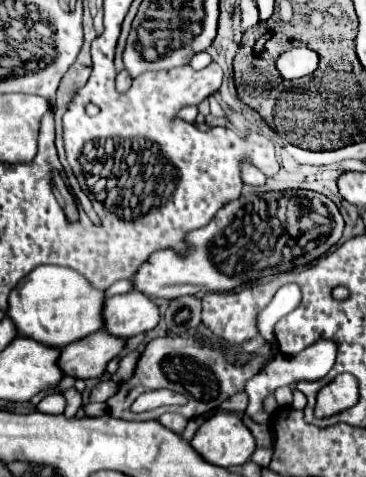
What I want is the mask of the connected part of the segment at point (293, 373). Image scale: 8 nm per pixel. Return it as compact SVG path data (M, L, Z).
M317 340L313 346L305 348L301 354L297 356L285 356L285 354L277 354L275 360L271 360L263 370L259 370L245 386L245 392L249 394L249 406L247 406L247 416L251 420L255 420L257 424L267 424L269 422L269 414L263 410L263 398L273 394L275 388L279 386L289 386L295 384L299 380L319 380L323 378L335 364L335 354L337 354L337 346L333 340Z

